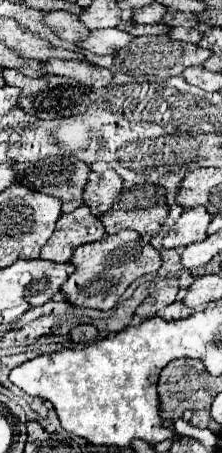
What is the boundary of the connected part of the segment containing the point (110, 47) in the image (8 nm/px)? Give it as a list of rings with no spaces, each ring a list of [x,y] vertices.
[[[118,27],[114,29],[96,29],[92,31],[92,37],[88,37],[88,41],[78,43],[78,47],[88,49],[96,55],[108,55],[114,53],[118,49],[128,47],[132,41],[132,35],[128,31],[122,31]]]

